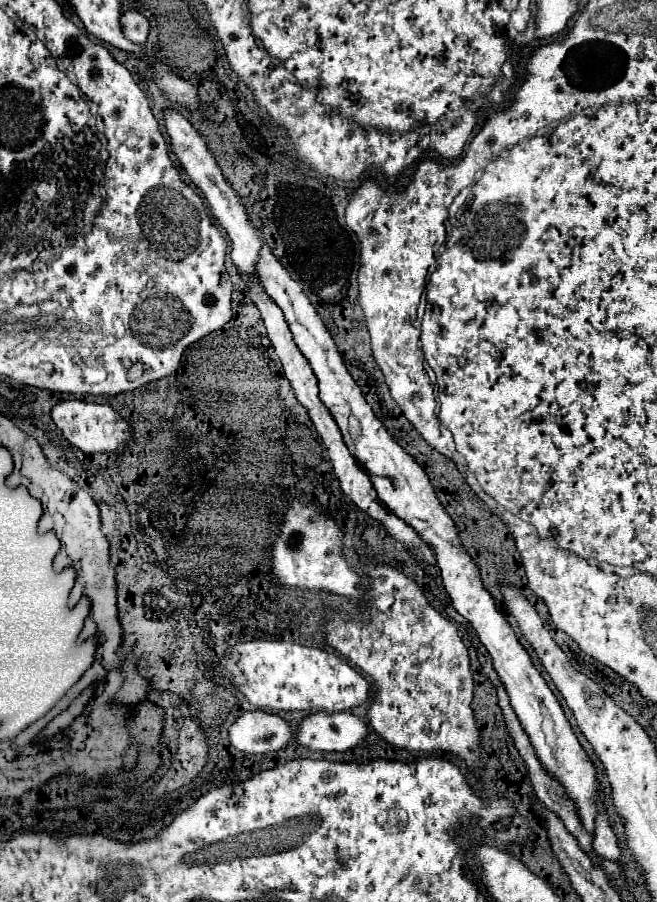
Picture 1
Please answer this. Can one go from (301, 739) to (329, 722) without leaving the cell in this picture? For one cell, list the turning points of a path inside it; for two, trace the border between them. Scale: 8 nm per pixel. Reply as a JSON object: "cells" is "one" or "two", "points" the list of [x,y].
{"cells":"one","points":[[314,728]]}

